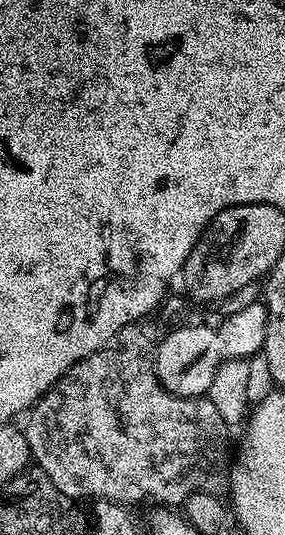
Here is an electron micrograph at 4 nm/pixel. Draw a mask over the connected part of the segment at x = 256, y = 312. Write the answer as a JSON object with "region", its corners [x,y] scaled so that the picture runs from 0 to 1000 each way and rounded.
{"region":[[[919,564],[825,578],[800,596],[768,604],[751,619],[740,611],[628,611],[572,636],[554,636],[544,652],[544,695],[582,731],[635,742],[712,742],[747,720],[761,690],[807,671],[867,671],[919,658],[937,628],[937,578]]]}

